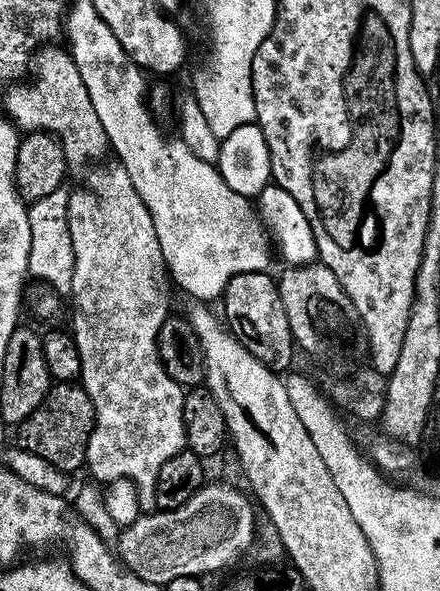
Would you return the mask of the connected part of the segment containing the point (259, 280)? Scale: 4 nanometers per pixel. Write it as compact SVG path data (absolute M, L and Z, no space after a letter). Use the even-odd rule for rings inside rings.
M242 272L235 275L223 290L221 304L228 329L263 366L278 374L292 368L293 351L296 352L297 347L281 302L278 282L270 272Z

